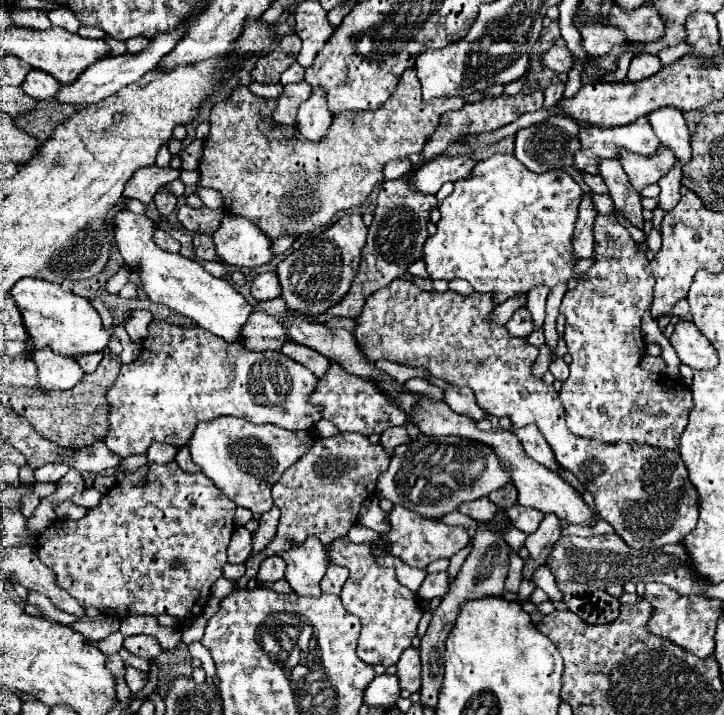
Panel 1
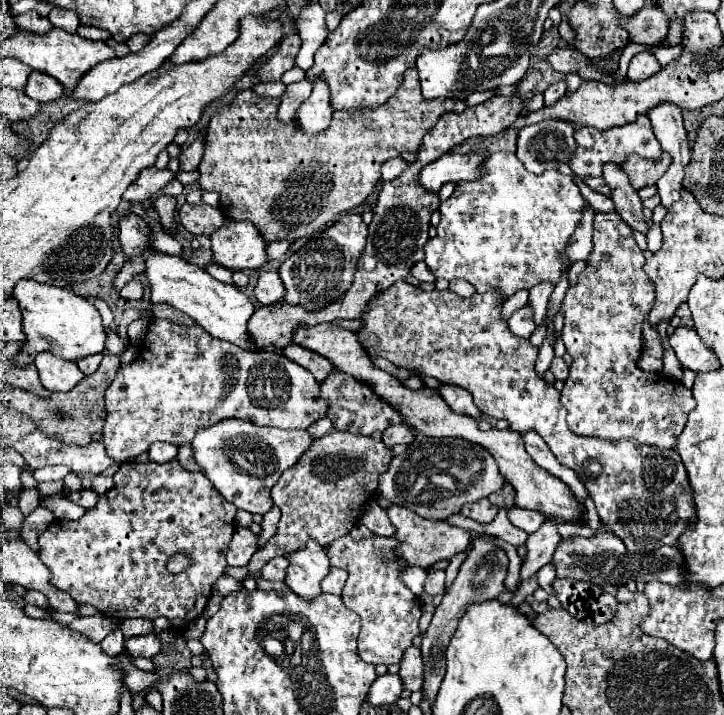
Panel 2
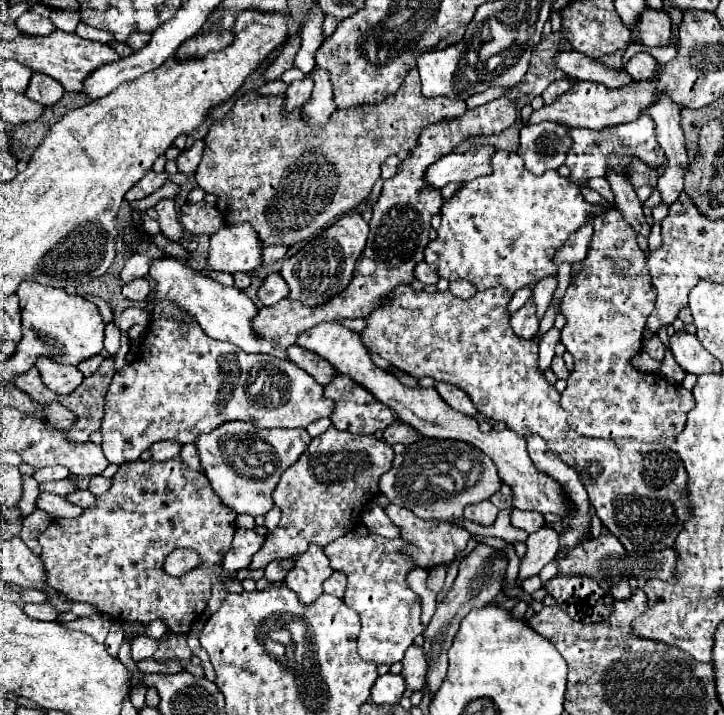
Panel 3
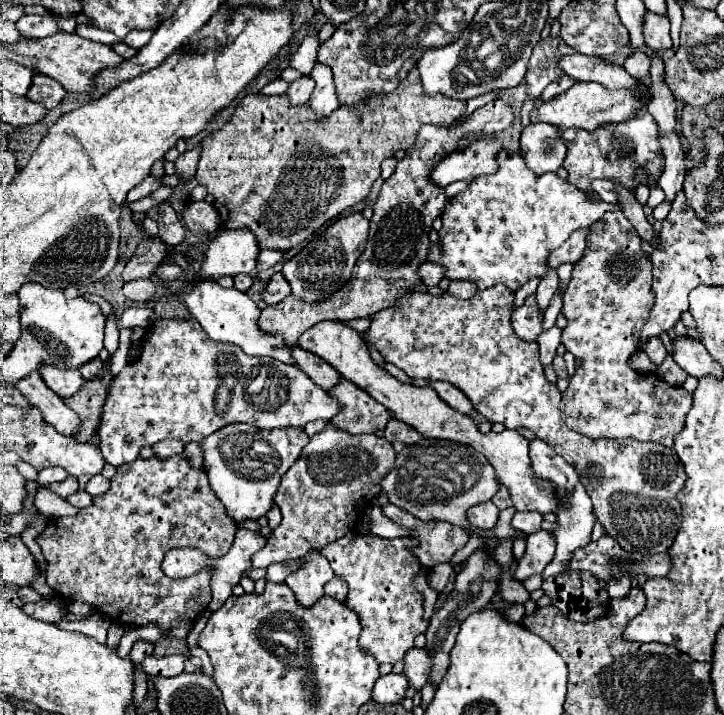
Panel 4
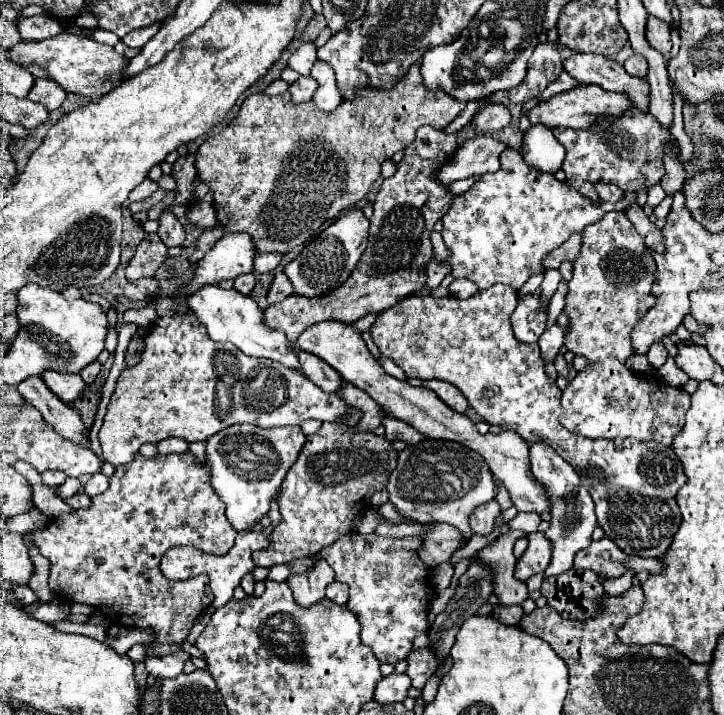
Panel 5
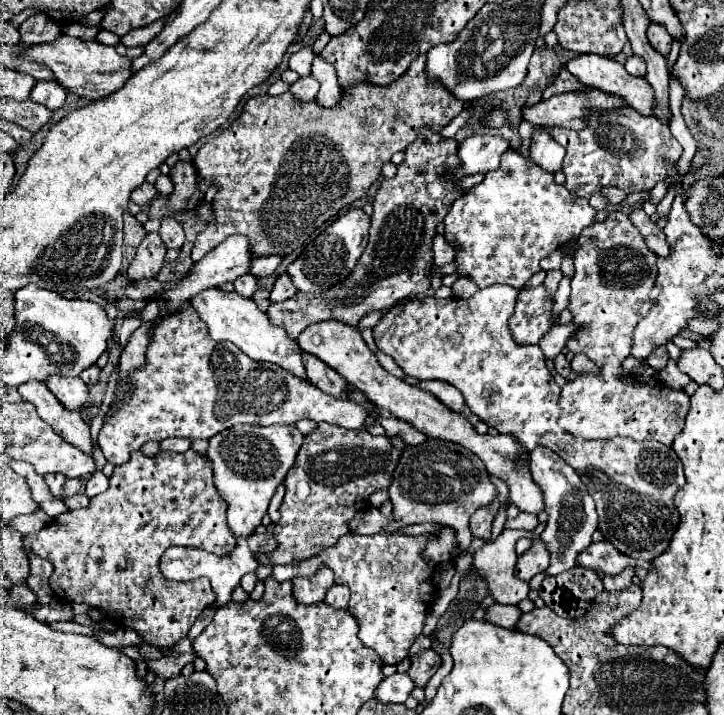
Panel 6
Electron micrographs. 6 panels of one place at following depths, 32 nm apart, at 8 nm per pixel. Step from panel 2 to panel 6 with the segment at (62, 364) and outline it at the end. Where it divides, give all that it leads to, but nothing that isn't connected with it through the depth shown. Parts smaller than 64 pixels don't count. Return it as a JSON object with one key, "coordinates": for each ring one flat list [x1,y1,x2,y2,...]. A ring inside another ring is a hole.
{"coordinates":[[48,376,46,386,52,390,52,394,68,408,68,410,80,410,86,404,88,398,88,386,80,376,66,378,66,376]]}

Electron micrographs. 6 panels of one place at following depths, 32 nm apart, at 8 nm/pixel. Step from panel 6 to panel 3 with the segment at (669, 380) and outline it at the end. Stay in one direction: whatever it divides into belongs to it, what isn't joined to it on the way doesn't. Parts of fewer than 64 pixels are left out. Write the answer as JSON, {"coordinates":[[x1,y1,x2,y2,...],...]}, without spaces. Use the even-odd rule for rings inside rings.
{"coordinates":[[666,346,666,356,664,356,664,360,662,360,662,368,660,368,660,374,668,380,668,382,672,382,672,384,682,384,682,380,684,380,684,370,680,368,680,364,676,364,676,358,672,356,672,350]]}

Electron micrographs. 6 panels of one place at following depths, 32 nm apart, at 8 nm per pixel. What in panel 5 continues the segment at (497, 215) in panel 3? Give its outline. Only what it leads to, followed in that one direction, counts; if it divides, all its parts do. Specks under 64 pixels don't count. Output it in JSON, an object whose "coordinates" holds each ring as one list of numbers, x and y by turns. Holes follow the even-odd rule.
{"coordinates":[[506,148,500,154,500,170,480,176,468,192,454,196,444,214,442,238,450,250,444,264,452,268,452,278,472,280,480,290,496,282,520,290,530,276,546,272,542,260,566,242,570,234,582,232,610,210,624,210,626,204,636,199,637,193,627,192,622,202,592,204,592,200,568,188,568,184,560,182,554,174,532,170,522,154]]}

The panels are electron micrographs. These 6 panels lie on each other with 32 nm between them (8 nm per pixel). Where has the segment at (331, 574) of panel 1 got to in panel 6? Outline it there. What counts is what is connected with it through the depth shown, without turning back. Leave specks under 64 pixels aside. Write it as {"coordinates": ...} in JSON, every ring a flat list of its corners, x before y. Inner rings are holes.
{"coordinates":[[334,584,328,594,326,594,326,602,334,608,346,608,348,606,348,598,350,598,350,590,344,584]]}

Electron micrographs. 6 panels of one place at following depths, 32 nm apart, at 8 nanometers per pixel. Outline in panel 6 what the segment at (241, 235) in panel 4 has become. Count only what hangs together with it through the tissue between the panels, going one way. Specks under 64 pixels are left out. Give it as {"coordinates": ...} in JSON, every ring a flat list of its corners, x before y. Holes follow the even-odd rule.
{"coordinates":[[228,236,228,240,220,242,212,252,208,252,200,262,196,262,190,270,190,276,184,278,178,286,174,286,170,292,166,292,162,298,168,300,170,304,170,312,176,312,182,304,186,304,192,296,196,296,198,292,206,290,206,288,218,288,224,282,234,282,238,276,248,274,250,272,250,264,252,264,252,250,248,244,246,236]]}

